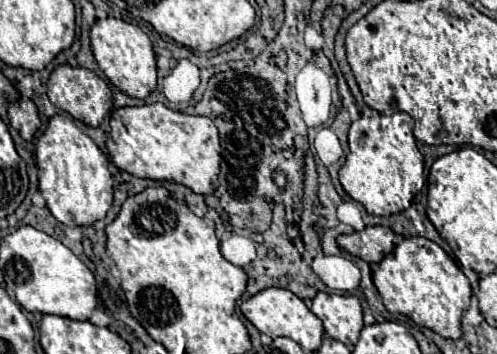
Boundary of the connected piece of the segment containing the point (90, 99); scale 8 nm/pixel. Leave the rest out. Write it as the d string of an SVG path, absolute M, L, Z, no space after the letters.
M60 64L50 74L48 98L58 108L66 110L72 118L76 118L88 126L94 126L94 128L102 124L104 116L112 108L112 92L110 92L108 84L100 76L96 76L92 70L82 68L82 66L70 66L70 64Z

